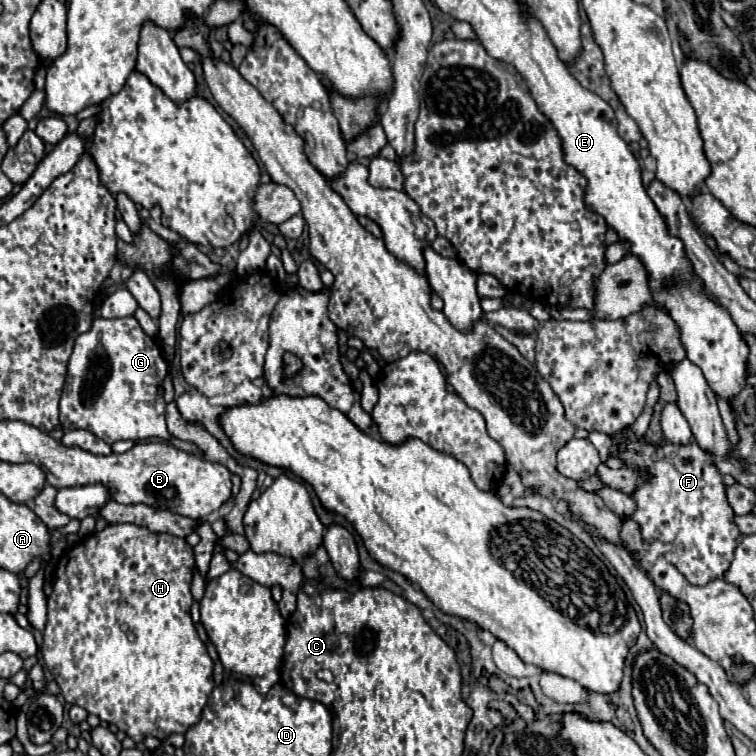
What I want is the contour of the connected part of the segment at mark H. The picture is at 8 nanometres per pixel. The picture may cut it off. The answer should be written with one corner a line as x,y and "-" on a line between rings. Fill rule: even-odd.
106,526
102,532
94,532
80,544
76,544
68,554
64,554
56,562
54,570
54,584
52,594
48,596
48,624
44,628
44,642
42,642
42,658
52,672
54,680
58,682
66,702
82,706
86,712
96,714
100,720
108,724
116,724
118,730
124,730
136,744
144,742
148,736
156,736
160,740
168,738
172,732
184,734
190,726
194,726
202,710
208,702
208,696
215,687
212,680
212,658
206,652
206,646
196,634
194,622
190,618
190,606
194,602
190,594
190,582
192,582
192,570
194,570
194,554
192,546
186,544
186,540
170,536
170,534
152,534
150,530
144,530
142,526

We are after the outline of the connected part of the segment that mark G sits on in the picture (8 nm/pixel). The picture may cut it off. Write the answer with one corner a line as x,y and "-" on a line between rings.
134,316
128,318
96,318
94,326
90,332
84,332
76,338
74,352
68,360
68,374
60,398
60,424
64,430
88,430
94,436
102,438
108,444
114,444
118,440
146,440
146,438
162,438
180,446
182,450
190,452
196,450
194,444
190,442
180,442
174,440
168,430
166,430
166,420
164,420
164,406
166,402
162,398
162,380
166,376
166,362
162,358
162,350
158,348
156,340
146,336
144,330
140,328
138,320

